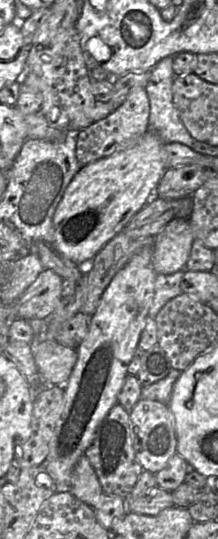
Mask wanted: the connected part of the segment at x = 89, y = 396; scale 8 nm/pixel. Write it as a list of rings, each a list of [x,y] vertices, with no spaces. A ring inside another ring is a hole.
[[[144,248],[134,254],[127,264],[114,275],[102,295],[96,312],[89,318],[87,336],[77,348],[77,362],[64,385],[63,410],[49,443],[49,453],[42,463],[55,482],[57,492],[70,491],[70,481],[75,465],[92,444],[99,425],[111,408],[118,403],[118,394],[128,375],[127,367],[138,347],[140,335],[145,327],[154,298],[157,273],[152,265],[152,251],[151,248]]]

